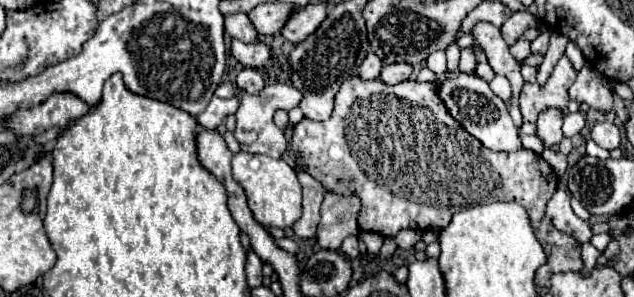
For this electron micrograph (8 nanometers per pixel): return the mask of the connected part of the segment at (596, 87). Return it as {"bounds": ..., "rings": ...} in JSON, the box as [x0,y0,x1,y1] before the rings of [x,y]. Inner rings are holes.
{"bounds":[568,65,612,113],"rings":[[[584,65],[584,69],[578,73],[576,81],[570,85],[568,95],[574,101],[588,103],[592,109],[610,113],[612,109],[612,93],[604,87],[604,75],[592,69],[592,65]]]}

